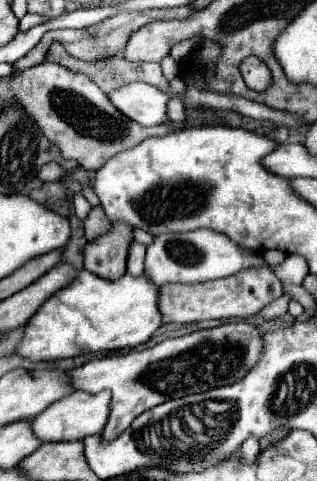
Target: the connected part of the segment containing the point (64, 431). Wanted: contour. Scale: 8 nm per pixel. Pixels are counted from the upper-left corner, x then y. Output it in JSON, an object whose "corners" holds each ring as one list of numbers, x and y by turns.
{"corners":[[73,392,67,398,61,398,41,414,37,414,31,424,33,432,43,442,65,442,65,440,83,440,93,434,101,434,101,430,107,424,109,418,109,404,111,404,111,392]]}

